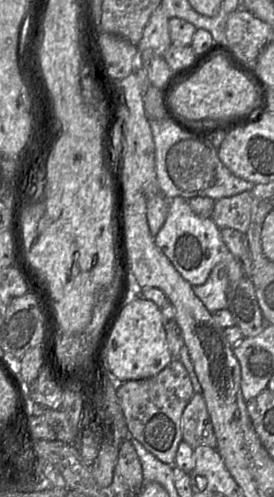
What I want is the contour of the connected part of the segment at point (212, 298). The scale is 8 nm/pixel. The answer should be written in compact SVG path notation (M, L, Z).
M221 261L211 270L202 285L193 286L193 292L210 313L227 308L227 288L229 285L227 261Z

